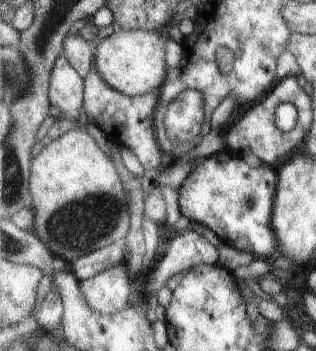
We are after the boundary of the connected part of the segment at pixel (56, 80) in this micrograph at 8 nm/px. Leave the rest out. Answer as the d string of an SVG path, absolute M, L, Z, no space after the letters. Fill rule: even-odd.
M66 53L57 60L51 81L53 104L60 106L63 116L79 118L86 108L87 80Z

